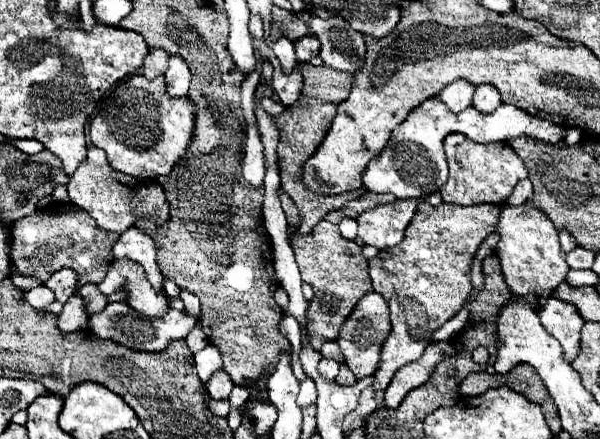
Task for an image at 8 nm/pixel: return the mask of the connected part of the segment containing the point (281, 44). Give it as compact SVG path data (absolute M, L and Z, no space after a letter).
M279 39L273 45L273 51L277 55L277 59L281 61L281 69L285 75L289 75L293 71L293 67L297 65L297 57L295 57L295 45L289 39Z

